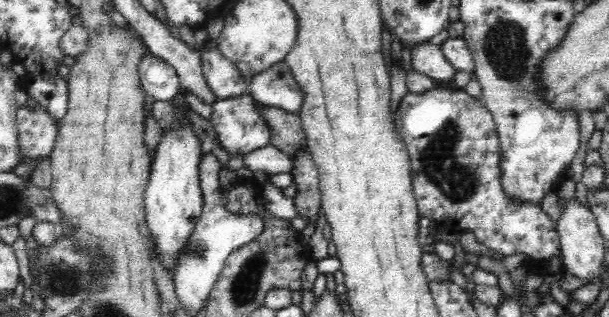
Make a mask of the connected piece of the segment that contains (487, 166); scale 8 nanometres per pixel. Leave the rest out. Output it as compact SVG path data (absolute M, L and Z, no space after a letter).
M430 89L425 93L411 93L408 91L403 96L403 99L399 101L397 109L394 113L394 122L396 129L398 130L398 138L405 144L407 153L410 157L410 168L411 177L413 180L412 186L414 189L414 194L416 197L416 202L418 205L418 210L420 217L427 217L431 221L432 225L437 225L439 223L451 223L457 227L456 231L464 232L469 231L475 236L477 242L481 245L493 249L501 255L515 255L515 253L523 253L527 255L529 264L537 264L539 275L543 275L545 271L546 264L548 263L549 257L553 255L559 255L560 252L560 237L558 232L555 230L556 226L546 212L541 210L539 203L533 202L515 202L505 190L502 188L502 172L499 169L499 140L498 133L496 130L496 123L494 122L494 117L490 110L486 108L486 105L482 100L474 98L465 92L464 89Z

